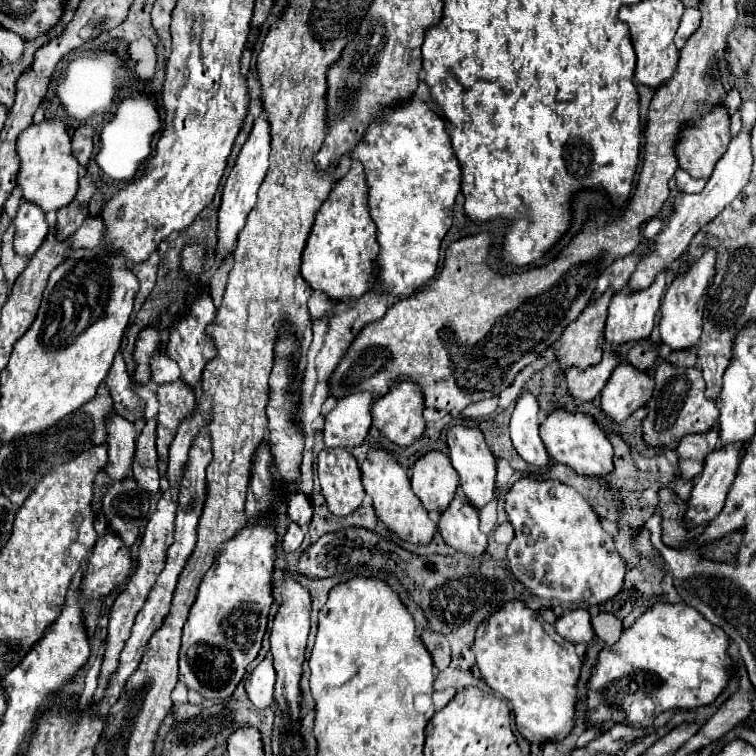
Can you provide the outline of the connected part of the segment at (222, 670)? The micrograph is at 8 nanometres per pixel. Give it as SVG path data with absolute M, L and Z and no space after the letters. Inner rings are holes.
M268 520L246 524L236 538L224 542L214 566L206 572L198 598L182 632L178 680L200 692L204 698L230 698L246 674L248 664L258 656L272 606L272 552L274 528Z

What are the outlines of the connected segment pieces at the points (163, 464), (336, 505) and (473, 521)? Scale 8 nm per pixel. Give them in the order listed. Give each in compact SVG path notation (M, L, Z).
M176 380L172 384L162 384L158 388L160 412L158 412L158 470L160 476L166 476L168 470L168 442L176 436L178 426L196 410L194 392L182 382Z
M324 448L318 454L318 478L328 510L334 516L346 516L362 504L362 472L348 450Z
M460 492L440 514L438 532L450 546L470 556L480 556L488 544L486 534L480 530L478 510Z

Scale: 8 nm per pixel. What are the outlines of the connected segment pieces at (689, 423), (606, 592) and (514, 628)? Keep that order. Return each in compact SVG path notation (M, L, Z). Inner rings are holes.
M662 362L656 368L654 380L656 380L656 388L648 402L650 412L642 422L644 440L648 446L676 448L684 434L706 432L708 428L714 426L714 422L718 418L718 406L714 400L708 400L704 394L706 384L704 384L700 368L696 368L696 366L680 368L680 366L672 366L670 362Z
M520 478L506 492L504 510L514 526L514 540L508 546L510 570L532 594L540 598L558 598L562 602L600 604L612 600L622 590L626 570L624 560L616 552L612 536L600 526L598 514L574 488L562 484L560 480Z
M520 600L506 602L488 622L484 620L477 627L472 650L484 682L512 704L516 728L526 740L548 742L568 736L582 660L574 646L562 646L562 642L544 628L544 622L534 610Z

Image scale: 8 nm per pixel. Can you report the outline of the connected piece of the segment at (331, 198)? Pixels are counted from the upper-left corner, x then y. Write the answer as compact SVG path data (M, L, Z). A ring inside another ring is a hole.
M352 160L350 172L334 184L332 192L316 212L314 226L302 252L302 276L314 290L322 290L330 298L360 298L368 292L376 252L380 252L380 244L376 240L376 224L372 224L372 218L368 216L368 184L364 180L364 168L360 162Z

